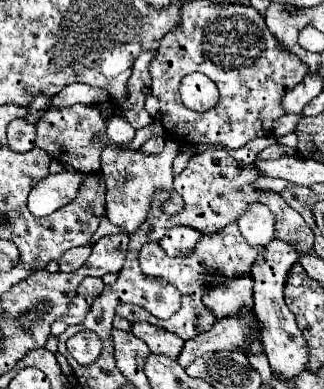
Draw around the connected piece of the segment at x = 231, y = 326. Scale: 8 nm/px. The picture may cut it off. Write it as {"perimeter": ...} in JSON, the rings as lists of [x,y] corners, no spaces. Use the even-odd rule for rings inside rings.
{"perimeter":[[[246,308],[241,311],[243,318],[225,318],[213,324],[211,330],[205,334],[191,338],[185,342],[181,356],[177,362],[187,368],[195,358],[203,356],[205,352],[236,351],[255,354],[263,351],[263,344],[259,334],[259,323],[254,312]],[[245,334],[253,334],[251,340],[245,344]]]}

